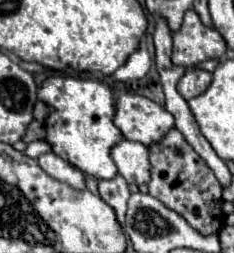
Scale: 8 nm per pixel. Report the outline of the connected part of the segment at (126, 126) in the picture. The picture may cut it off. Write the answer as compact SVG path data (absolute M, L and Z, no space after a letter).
M126 93L116 101L116 127L128 141L152 145L174 127L174 117L148 97Z

